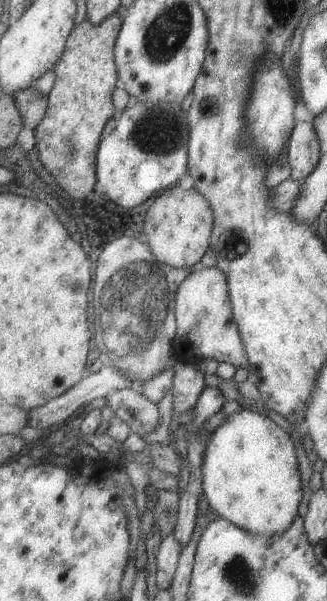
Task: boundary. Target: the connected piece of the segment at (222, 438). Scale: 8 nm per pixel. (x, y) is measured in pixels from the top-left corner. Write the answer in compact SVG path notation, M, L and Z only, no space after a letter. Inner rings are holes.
M251 410L227 416L211 434L203 453L202 493L212 511L252 535L285 532L298 515L302 498L292 437L266 415Z

